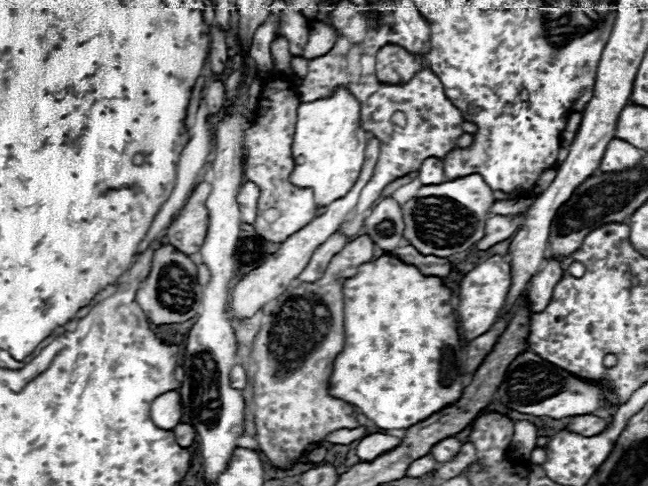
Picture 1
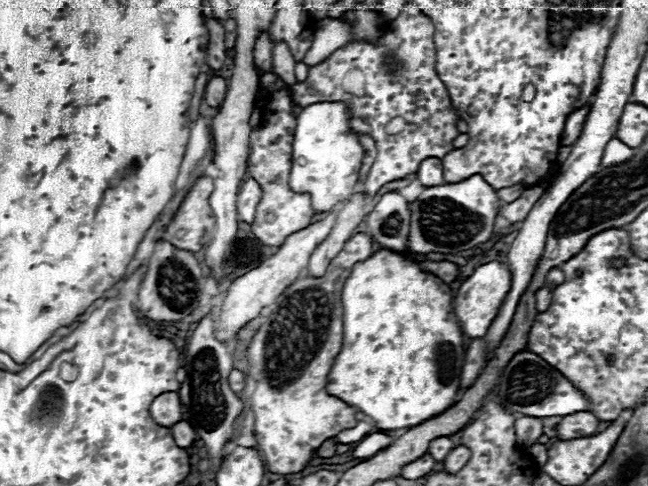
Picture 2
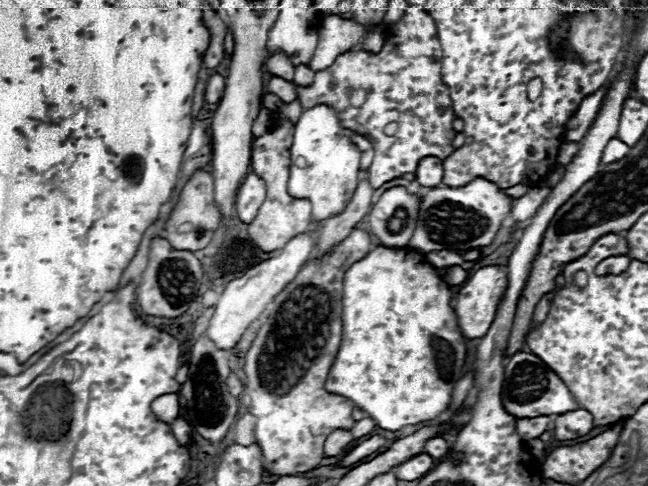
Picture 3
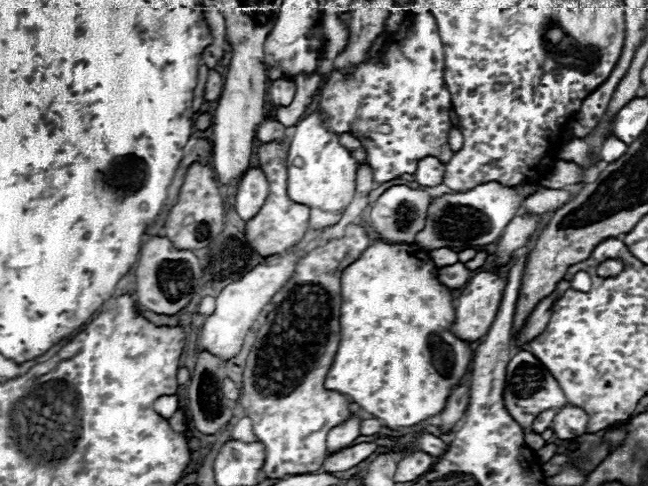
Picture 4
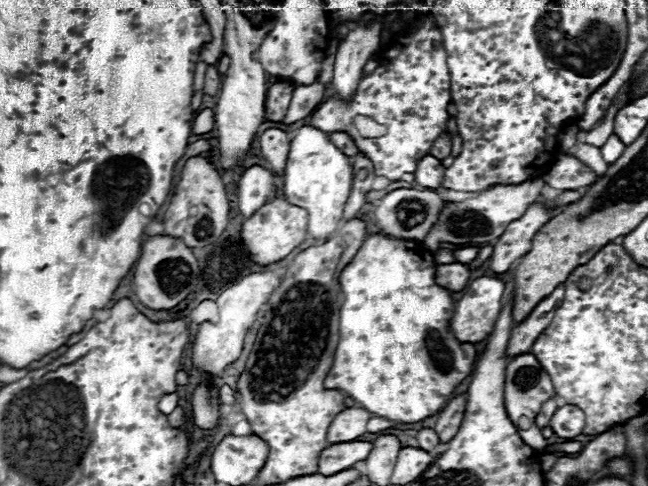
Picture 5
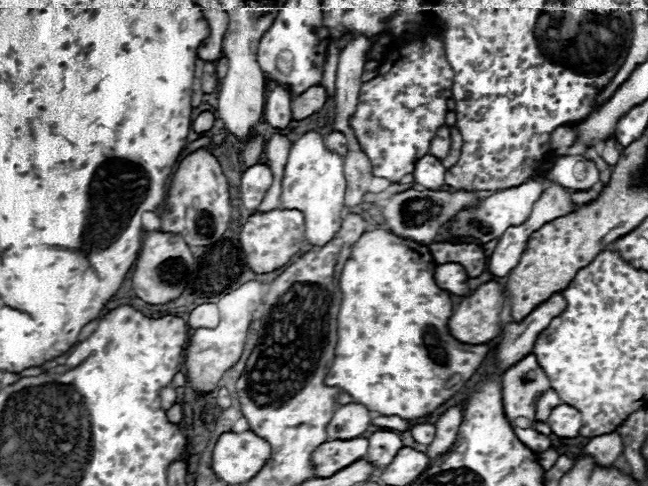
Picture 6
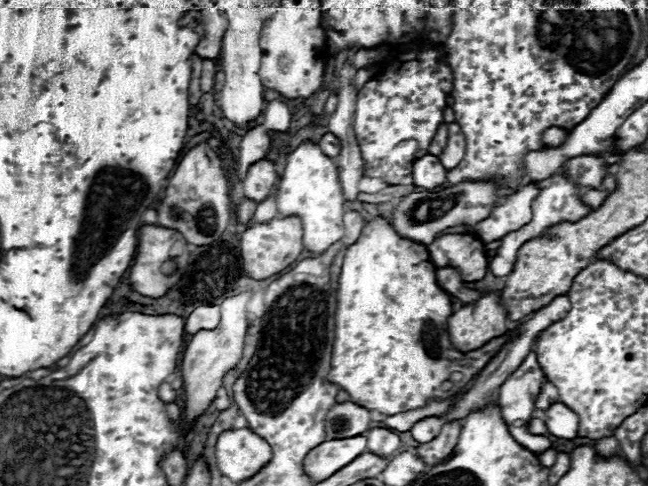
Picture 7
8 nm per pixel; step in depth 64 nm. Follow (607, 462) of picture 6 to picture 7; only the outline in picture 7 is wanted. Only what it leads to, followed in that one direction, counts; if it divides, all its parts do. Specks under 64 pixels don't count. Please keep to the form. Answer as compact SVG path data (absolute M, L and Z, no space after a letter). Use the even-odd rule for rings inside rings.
M604 436L604 438L596 440L594 450L596 450L598 456L602 456L602 458L612 458L614 454L620 452L620 446L618 446L616 436Z

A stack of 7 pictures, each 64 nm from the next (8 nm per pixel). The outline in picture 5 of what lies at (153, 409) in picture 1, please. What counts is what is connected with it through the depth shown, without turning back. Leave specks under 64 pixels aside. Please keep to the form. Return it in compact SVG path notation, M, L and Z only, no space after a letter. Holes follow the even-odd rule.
M164 394L162 398L160 398L160 402L158 402L158 410L162 412L162 414L170 414L174 408L178 406L178 396L176 394Z

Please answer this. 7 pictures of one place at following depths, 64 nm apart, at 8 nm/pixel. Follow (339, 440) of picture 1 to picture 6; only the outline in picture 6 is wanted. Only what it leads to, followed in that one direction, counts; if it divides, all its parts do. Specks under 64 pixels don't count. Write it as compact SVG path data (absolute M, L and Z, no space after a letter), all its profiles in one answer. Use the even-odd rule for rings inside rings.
M378 416L372 420L372 426L378 426L382 430L400 430L404 432L408 428L408 420L402 420L398 416Z

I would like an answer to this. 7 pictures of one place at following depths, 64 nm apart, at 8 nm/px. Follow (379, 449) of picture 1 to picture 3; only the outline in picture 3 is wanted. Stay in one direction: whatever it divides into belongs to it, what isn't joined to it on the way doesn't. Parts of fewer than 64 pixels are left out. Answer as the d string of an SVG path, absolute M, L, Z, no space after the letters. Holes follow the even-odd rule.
M376 434L376 436L370 436L370 438L366 438L366 440L362 440L358 446L354 446L354 448L350 450L350 454L340 460L340 464L342 464L342 466L354 464L354 462L358 462L358 460L374 454L374 452L376 452L380 446L384 446L384 444L386 444L386 438L382 438L382 436L378 436L378 434Z

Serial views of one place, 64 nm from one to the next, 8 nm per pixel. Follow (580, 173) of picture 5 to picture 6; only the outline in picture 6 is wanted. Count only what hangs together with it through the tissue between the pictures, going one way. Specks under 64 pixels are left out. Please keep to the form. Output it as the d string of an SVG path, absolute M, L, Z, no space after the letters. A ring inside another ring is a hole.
M558 156L556 164L544 178L568 190L588 190L600 180L600 172L594 162L584 156Z

